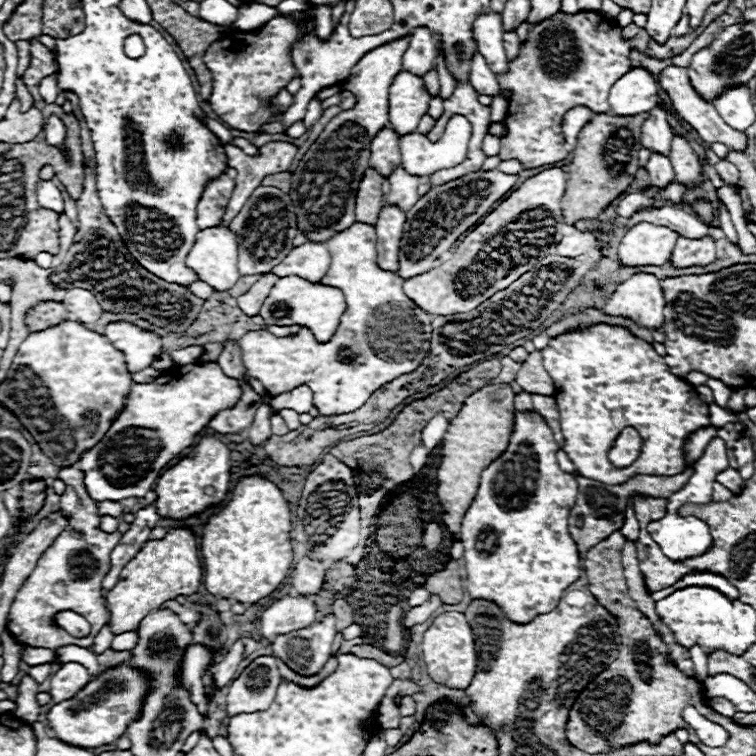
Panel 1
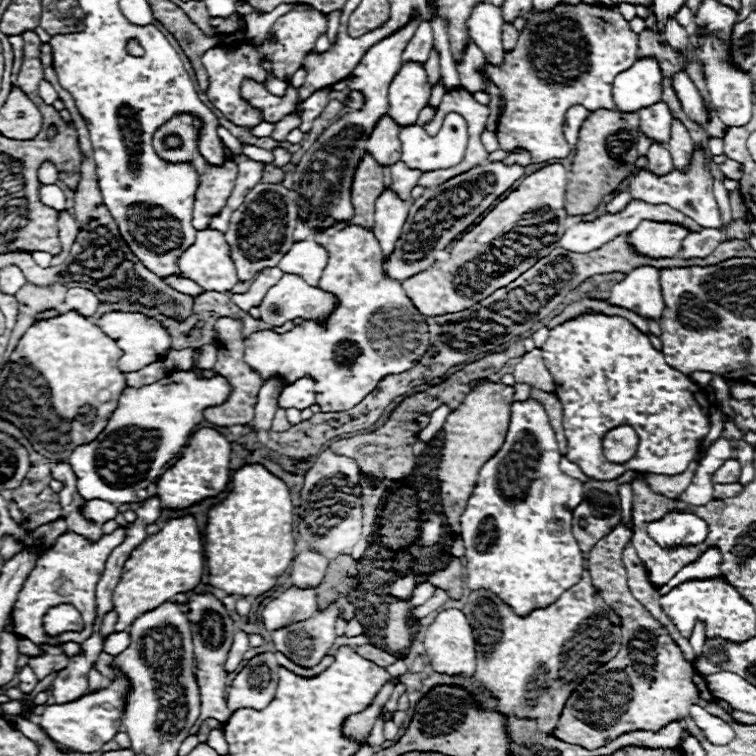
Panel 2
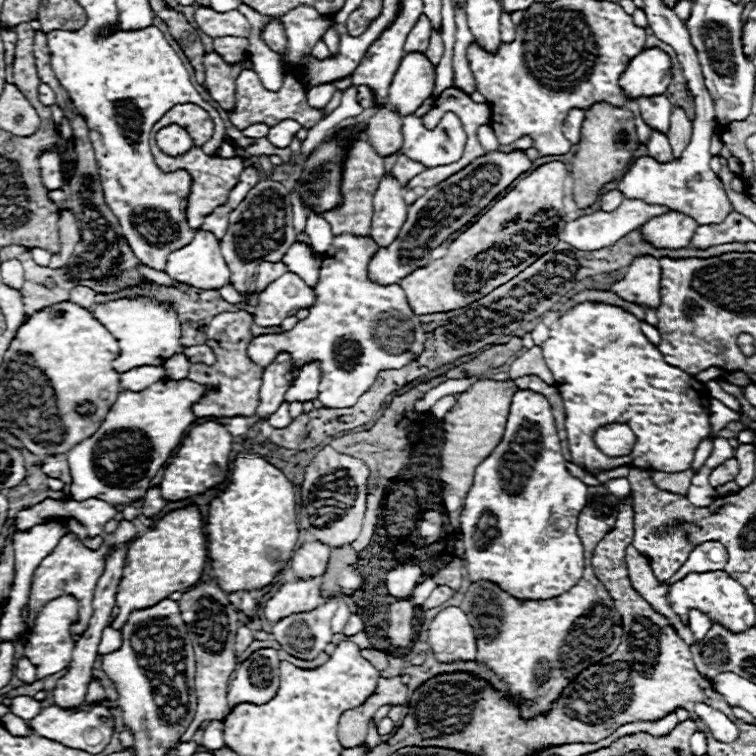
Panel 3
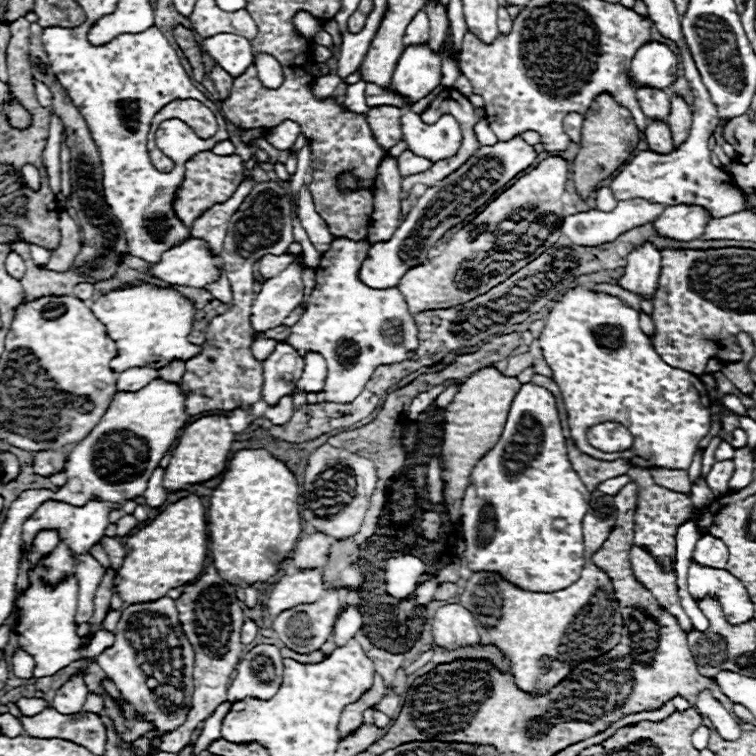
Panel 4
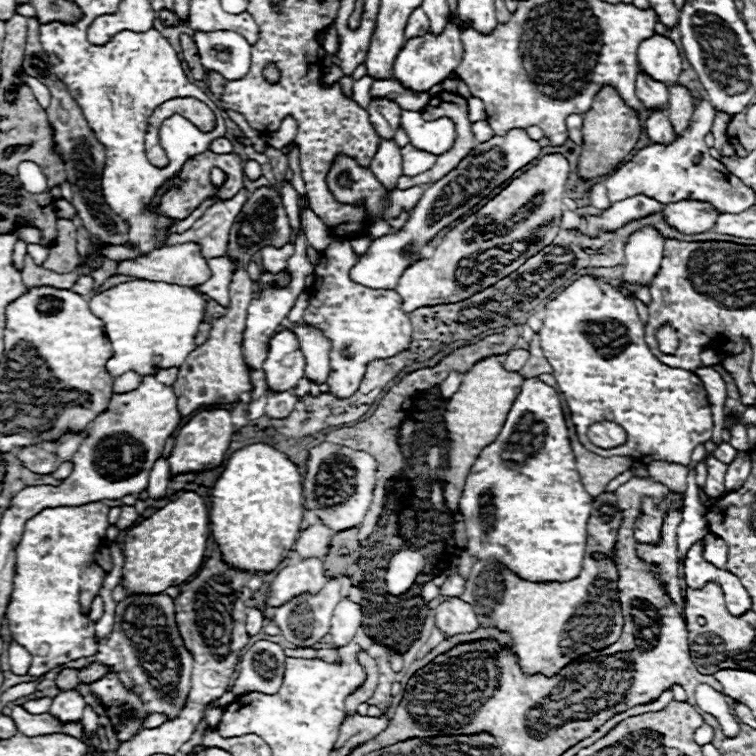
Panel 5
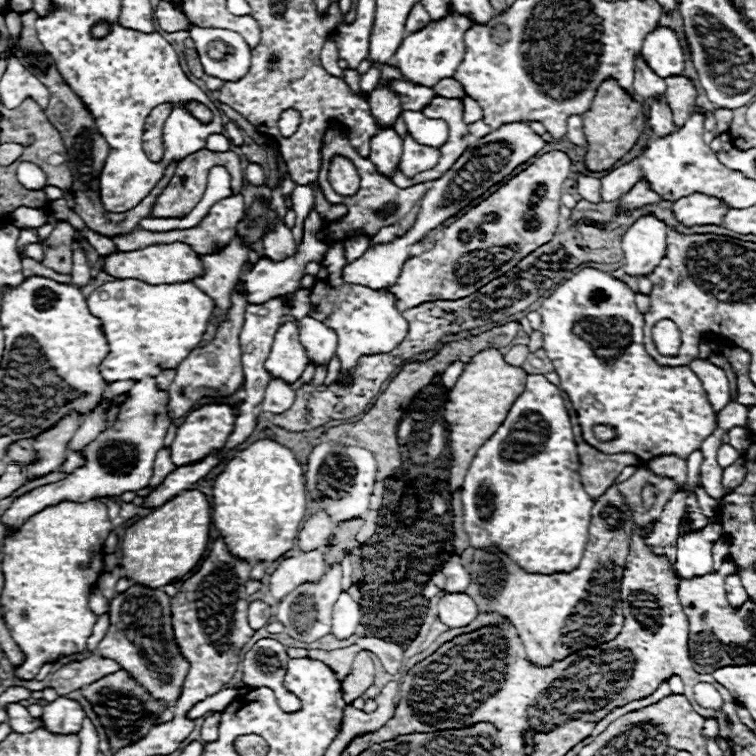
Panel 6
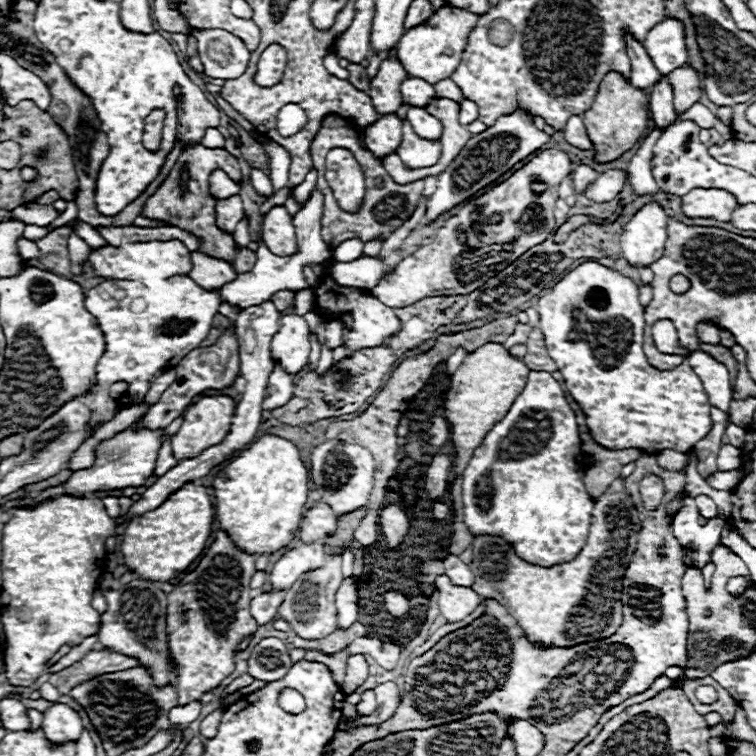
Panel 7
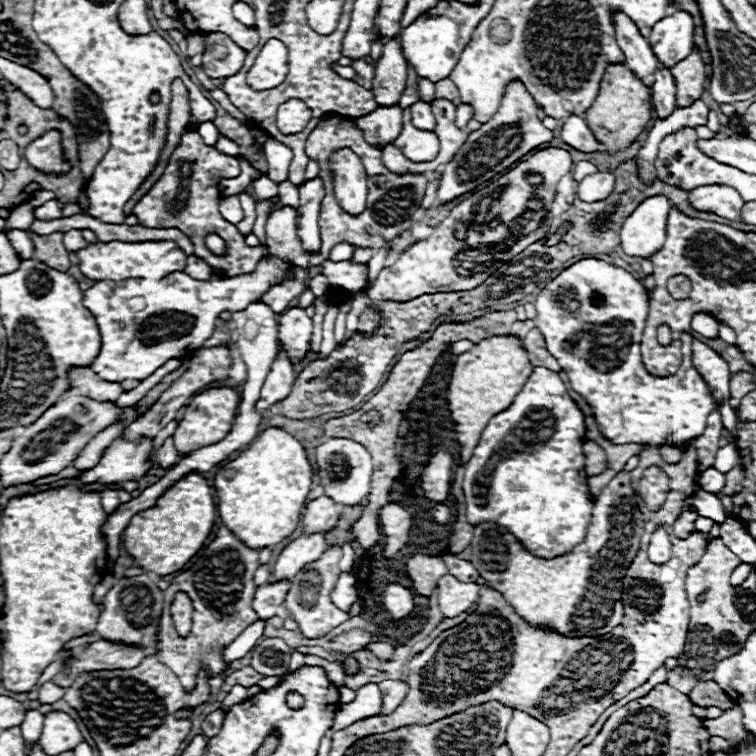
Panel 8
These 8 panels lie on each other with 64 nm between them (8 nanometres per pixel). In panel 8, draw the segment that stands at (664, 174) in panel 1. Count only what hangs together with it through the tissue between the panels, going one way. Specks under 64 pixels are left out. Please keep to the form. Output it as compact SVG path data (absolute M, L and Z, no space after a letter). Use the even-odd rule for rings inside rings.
M658 68L652 82L652 106L658 118L666 118L674 112L676 104L676 84L668 68Z

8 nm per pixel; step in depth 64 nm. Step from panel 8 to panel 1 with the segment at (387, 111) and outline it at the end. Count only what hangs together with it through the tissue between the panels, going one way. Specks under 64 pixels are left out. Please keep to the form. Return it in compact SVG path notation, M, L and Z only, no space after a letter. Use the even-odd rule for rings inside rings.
M382 206L382 212L378 216L376 222L376 246L378 246L378 266L382 266L382 270L390 270L390 272L398 272L400 268L400 260L398 260L398 252L400 252L400 240L402 240L402 226L404 226L406 214L400 212L396 206Z

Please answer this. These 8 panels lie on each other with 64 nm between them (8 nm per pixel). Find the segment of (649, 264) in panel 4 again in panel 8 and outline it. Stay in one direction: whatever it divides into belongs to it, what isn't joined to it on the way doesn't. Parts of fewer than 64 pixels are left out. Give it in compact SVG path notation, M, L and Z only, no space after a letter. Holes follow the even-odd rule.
M662 196L644 200L620 228L622 250L638 258L650 258L656 254L666 238L668 212L668 200Z

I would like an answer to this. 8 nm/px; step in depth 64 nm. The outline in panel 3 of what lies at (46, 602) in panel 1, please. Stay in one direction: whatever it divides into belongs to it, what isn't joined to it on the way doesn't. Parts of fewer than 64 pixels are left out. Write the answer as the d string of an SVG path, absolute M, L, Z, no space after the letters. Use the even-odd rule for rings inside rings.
M122 520L120 526L116 528L116 532L106 534L106 536L104 536L104 544L102 544L98 550L86 548L86 546L80 542L80 538L78 538L76 534L72 534L72 532L68 532L66 536L62 536L60 542L58 542L58 546L40 562L40 566L38 566L38 568L34 570L34 574L32 574L32 588L30 588L28 604L26 604L24 610L22 610L24 628L26 628L26 630L32 630L32 628L34 628L36 616L38 616L40 608L42 608L46 602L50 602L50 600L54 600L54 598L58 598L58 596L62 596L62 594L72 594L72 596L76 598L76 604L78 604L78 618L80 618L80 620L78 620L76 626L72 626L70 632L72 632L72 636L82 636L82 634L86 632L86 628L88 628L90 618L92 618L94 588L96 588L98 578L100 578L102 572L104 572L104 560L106 560L108 552L110 552L114 546L118 546L118 544L122 544L122 542L128 542L128 540L134 538L134 536L136 536L136 526L134 526L132 522L128 522L128 520Z

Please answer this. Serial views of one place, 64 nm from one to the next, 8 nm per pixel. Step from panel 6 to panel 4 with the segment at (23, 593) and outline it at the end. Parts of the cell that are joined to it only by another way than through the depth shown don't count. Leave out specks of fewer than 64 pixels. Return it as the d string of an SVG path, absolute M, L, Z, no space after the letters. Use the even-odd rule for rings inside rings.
M90 500L84 506L70 506L66 502L44 502L24 524L22 524L22 540L26 544L26 548L30 548L36 532L44 530L44 528L56 528L60 532L60 540L66 540L68 546L76 552L76 554L86 554L96 542L100 542L104 538L104 530L110 524L108 522L110 516L110 508L100 502L100 500ZM44 560L36 566L36 570L30 574L30 590L18 600L22 612L20 612L20 626L16 630L18 634L18 642L22 646L22 650L26 650L34 662L34 676L42 678L42 676L52 676L58 670L62 670L64 666L68 666L70 662L78 660L80 656L88 656L88 658L96 658L98 654L102 654L102 650L110 648L114 644L114 634L112 632L98 632L92 640L92 644L84 650L80 650L80 636L76 636L76 602L78 602L78 584L74 580L68 580L60 586L56 586L54 590L48 586L42 586L40 576L44 572Z

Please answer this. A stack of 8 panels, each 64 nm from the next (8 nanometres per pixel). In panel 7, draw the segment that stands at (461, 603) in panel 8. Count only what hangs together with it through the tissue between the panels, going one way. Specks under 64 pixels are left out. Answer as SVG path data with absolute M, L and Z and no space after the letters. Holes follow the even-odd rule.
M438 576L436 588L438 588L438 608L446 618L446 622L458 622L466 618L480 604L478 594L474 590L452 586L448 576Z

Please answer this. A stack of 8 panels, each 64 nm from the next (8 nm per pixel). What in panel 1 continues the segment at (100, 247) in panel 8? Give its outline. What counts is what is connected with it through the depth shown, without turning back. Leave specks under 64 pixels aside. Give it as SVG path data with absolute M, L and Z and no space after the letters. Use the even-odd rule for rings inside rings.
M228 226L200 230L196 234L196 244L186 258L186 266L216 290L232 288L240 278L236 234Z

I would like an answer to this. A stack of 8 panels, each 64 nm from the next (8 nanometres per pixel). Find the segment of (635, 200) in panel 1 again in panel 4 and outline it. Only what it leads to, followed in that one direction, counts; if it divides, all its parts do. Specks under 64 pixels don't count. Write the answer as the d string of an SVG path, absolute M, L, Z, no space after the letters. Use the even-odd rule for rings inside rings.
M598 188L596 190L596 208L598 210L614 210L618 200L614 198L614 192L610 188Z

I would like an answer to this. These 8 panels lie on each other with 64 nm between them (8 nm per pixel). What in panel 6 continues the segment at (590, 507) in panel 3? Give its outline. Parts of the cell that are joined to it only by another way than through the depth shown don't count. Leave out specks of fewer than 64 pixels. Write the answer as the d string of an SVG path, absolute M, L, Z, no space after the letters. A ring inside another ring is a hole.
M614 484L594 502L588 544L580 560L580 566L572 574L552 574L552 576L526 574L514 562L510 562L504 554L494 556L496 550L490 550L490 552L476 550L474 562L470 566L470 586L466 588L466 594L474 598L480 612L494 612L510 620L530 660L538 666L550 666L552 662L562 660L582 648L610 642L620 634L622 620L624 620L622 602L620 602L620 580L622 580L622 570L624 570L624 562L628 556L628 536L632 528L634 528L632 514L620 500L618 486Z

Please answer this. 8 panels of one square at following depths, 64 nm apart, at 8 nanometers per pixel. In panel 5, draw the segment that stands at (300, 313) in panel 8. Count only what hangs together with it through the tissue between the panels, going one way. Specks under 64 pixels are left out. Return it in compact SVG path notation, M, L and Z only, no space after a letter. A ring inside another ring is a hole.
M284 330L276 334L270 342L270 352L262 364L268 390L274 392L292 390L304 376L304 366L306 362L294 332Z

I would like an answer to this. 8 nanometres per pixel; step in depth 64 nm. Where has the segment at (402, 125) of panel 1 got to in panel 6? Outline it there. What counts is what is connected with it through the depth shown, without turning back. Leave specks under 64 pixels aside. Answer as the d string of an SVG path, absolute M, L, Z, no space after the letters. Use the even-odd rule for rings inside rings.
M450 12L440 22L430 22L424 30L410 34L398 52L392 58L392 66L396 66L402 72L402 78L432 88L442 78L452 78L458 64L464 58L464 32L472 26L472 20L468 16L462 16L458 12Z

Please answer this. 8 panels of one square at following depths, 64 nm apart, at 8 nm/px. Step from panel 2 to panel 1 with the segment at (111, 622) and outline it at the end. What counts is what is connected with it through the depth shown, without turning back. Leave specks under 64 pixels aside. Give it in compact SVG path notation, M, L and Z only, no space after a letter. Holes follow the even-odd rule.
M106 624L102 630L97 634L96 638L94 639L94 643L92 646L92 652L94 654L99 655L105 650L110 648L111 641L113 639L114 635L112 634L110 630L109 624Z

